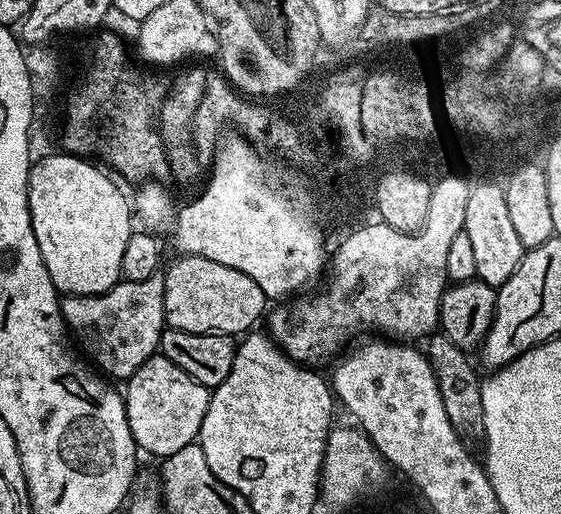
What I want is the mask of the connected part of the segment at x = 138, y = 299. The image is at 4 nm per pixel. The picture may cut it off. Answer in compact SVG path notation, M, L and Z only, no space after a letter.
M157 274L142 282L121 279L113 288L97 296L65 295L61 299L60 309L69 333L82 352L84 347L83 355L105 377L126 382L142 362L157 355L160 336L166 327L162 311L163 287L163 275Z

